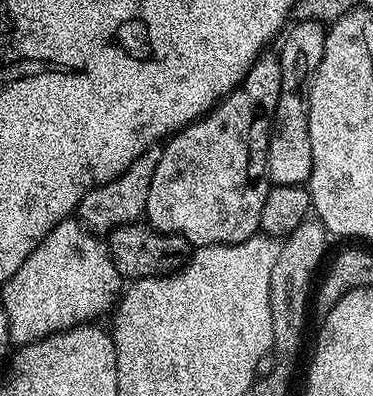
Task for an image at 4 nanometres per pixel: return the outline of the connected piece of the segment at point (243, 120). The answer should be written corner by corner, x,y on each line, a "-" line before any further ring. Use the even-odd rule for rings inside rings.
267,53
255,60
255,64
249,69
249,73
239,86
232,89
224,99
220,99
206,115
196,119
194,123
175,132
166,140
163,147
161,161
157,161
157,170
153,172
153,185
149,185
149,201
145,212
145,219
150,226
159,231
169,231
173,235
185,237
192,248
214,247
216,243
240,243
252,237
259,231
261,221
261,208
265,205
265,197
269,190
267,177
267,140
271,138
271,128
277,109
277,101
281,97
281,65
274,54

